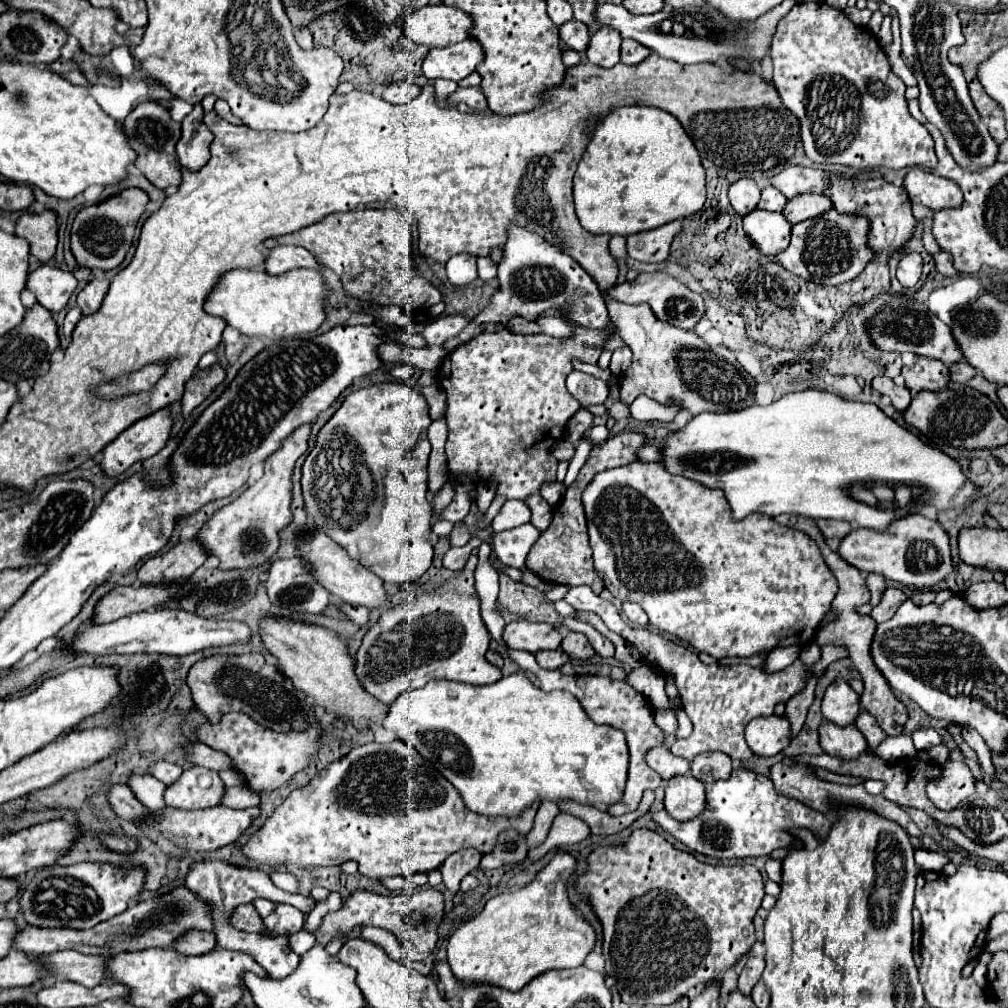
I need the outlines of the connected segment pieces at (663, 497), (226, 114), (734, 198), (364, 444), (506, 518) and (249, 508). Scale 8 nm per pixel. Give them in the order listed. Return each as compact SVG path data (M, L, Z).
M632 462L614 470L598 472L590 484L586 486L582 494L582 504L586 510L588 520L588 534L590 534L590 546L594 550L594 568L604 580L606 588L612 592L612 596L620 598L622 602L636 602L644 608L644 612L650 618L650 624L660 630L668 632L684 642L688 642L698 652L706 652L714 658L726 658L726 656L752 656L762 650L772 650L780 646L800 644L806 646L806 640L814 640L816 626L820 626L822 618L830 612L830 604L838 592L838 582L834 580L834 574L824 564L824 558L820 554L818 544L806 534L796 528L788 528L778 524L770 516L762 514L750 514L744 520L736 522L730 516L730 506L720 490L706 488L698 482L692 482L684 476L668 474L660 462Z
M216 100L214 110L216 110L216 114L222 116L224 120L228 120L228 122L232 122L232 124L242 124L242 122L240 122L232 112L230 112L230 106L228 106L224 100Z
M742 178L730 186L728 198L730 198L732 208L740 216L746 216L748 212L756 210L758 200L760 200L760 188L752 178Z
M386 382L386 384L374 384L370 388L362 388L352 392L342 408L326 422L326 426L322 426L318 438L316 438L316 446L314 450L308 454L304 466L302 466L302 492L304 492L304 504L306 504L306 512L312 516L312 522L322 528L334 542L338 542L342 548L346 548L346 552L350 554L350 558L358 560L364 568L368 568L370 572L374 572L386 586L394 584L408 584L418 580L432 564L432 546L428 542L430 536L430 522L432 522L432 506L428 502L428 488L426 488L426 480L428 480L428 456L430 456L430 442L426 436L426 428L432 424L430 416L428 416L428 404L424 400L422 394L418 394L414 388L406 386L406 384L396 384L396 382Z
M506 500L506 504L496 514L492 528L496 532L502 532L502 530L522 526L526 522L530 522L530 508L522 500Z
M312 422L298 428L294 436L288 436L282 442L278 452L266 458L264 476L256 480L246 492L242 492L234 502L220 508L198 532L198 540L202 546L220 558L220 570L232 568L256 568L270 560L270 556L278 550L278 532L290 524L292 512L292 472L296 460L306 452L310 438Z

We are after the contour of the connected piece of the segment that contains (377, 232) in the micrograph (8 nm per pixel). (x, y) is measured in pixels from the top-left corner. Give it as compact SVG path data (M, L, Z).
M360 208L328 214L312 226L276 238L276 242L304 246L314 252L324 268L330 268L340 276L346 294L352 298L382 306L396 304L412 314L424 312L442 300L442 294L418 272L412 260L410 222L398 210Z

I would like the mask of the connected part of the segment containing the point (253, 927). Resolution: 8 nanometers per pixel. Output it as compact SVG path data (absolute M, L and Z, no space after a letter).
M252 904L248 906L238 906L230 918L232 926L244 932L262 932L262 918L258 918L256 910Z

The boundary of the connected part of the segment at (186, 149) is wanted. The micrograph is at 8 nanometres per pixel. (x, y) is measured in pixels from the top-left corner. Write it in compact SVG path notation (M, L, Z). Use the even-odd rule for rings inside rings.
M200 104L182 120L182 138L176 144L176 154L180 166L188 170L200 170L208 160L208 146L212 142L212 132L202 122L204 110Z

